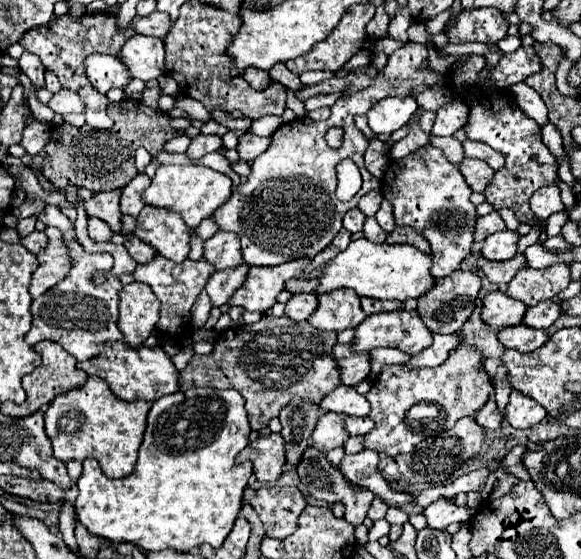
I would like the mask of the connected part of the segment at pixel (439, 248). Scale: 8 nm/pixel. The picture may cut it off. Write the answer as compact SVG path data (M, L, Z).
M425 145L399 161L391 161L383 177L383 197L393 205L395 225L409 225L431 243L431 275L443 279L459 269L459 263L471 253L477 219L475 205L469 201L473 191L461 175L459 165L449 163L441 149Z

